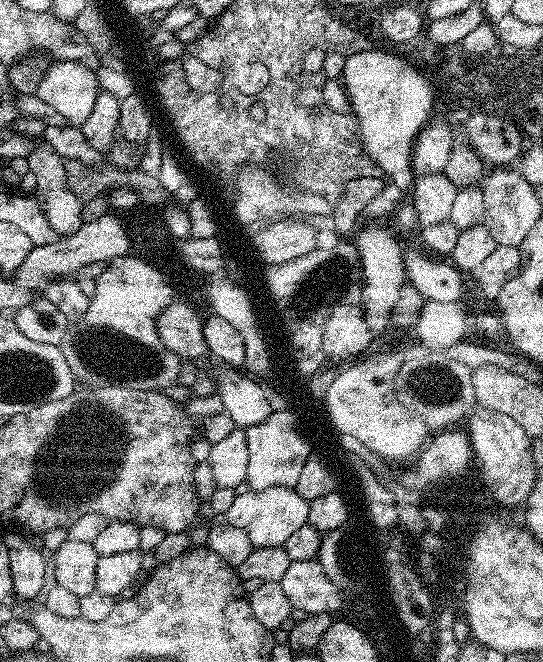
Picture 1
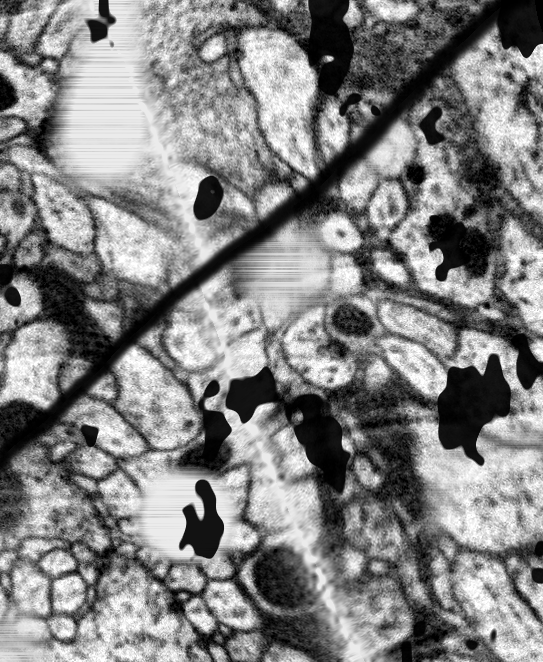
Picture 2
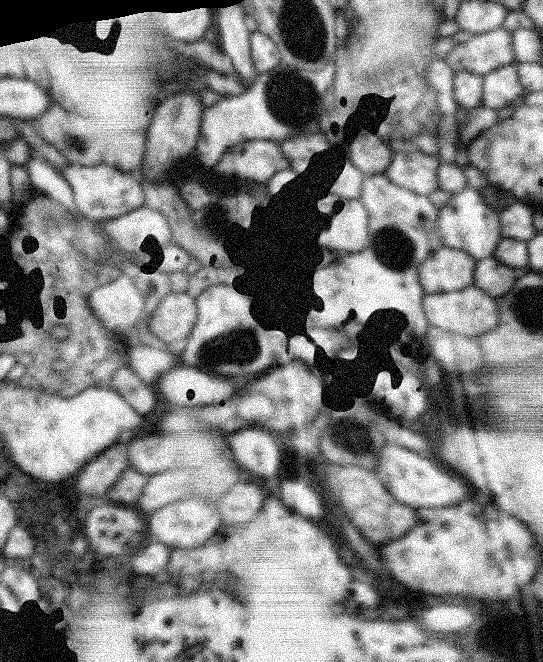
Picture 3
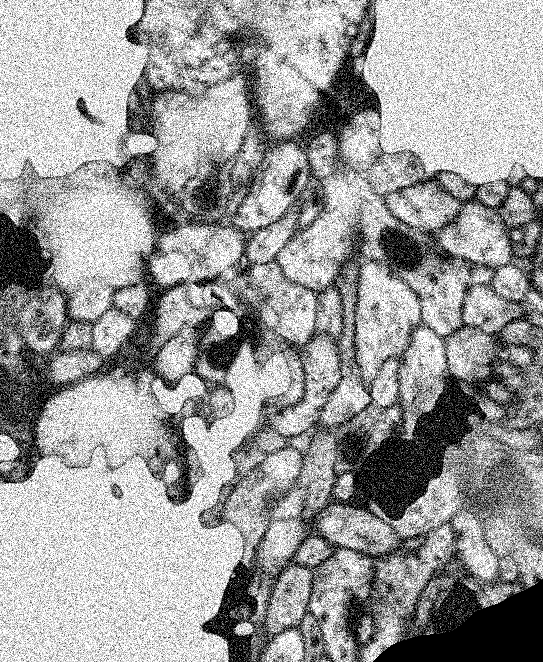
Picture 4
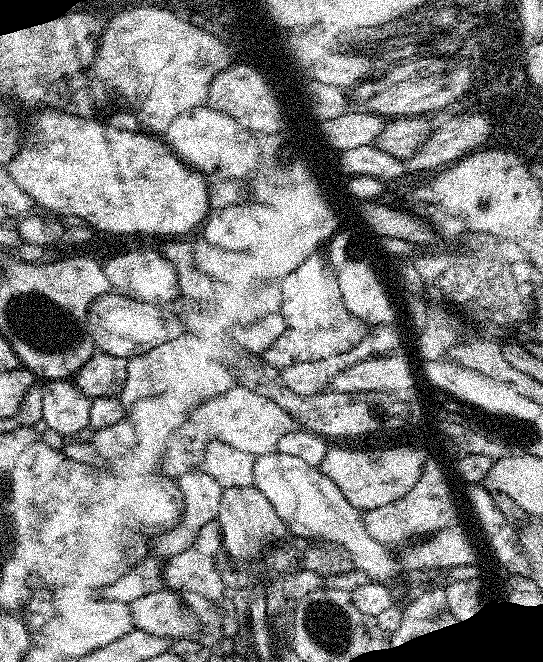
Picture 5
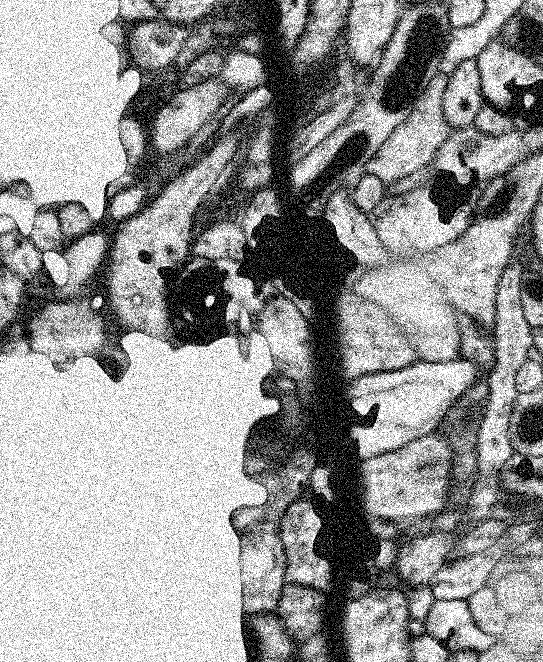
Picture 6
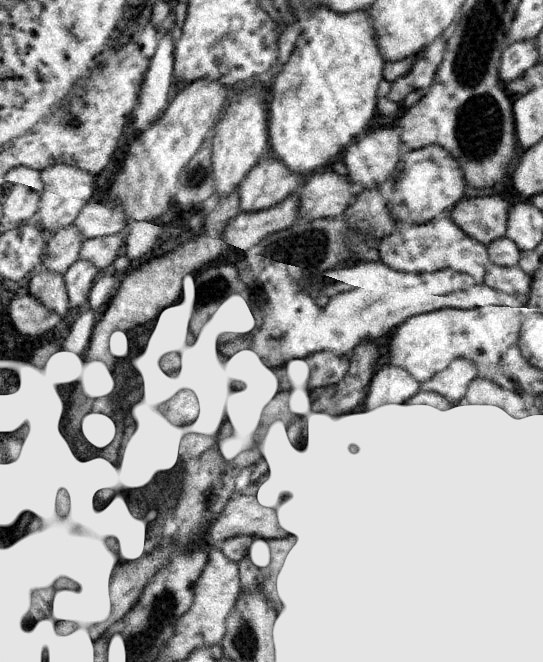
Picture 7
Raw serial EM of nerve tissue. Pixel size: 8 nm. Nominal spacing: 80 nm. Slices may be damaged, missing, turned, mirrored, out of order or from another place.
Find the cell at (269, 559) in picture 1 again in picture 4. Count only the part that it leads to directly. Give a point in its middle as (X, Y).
(517, 209)

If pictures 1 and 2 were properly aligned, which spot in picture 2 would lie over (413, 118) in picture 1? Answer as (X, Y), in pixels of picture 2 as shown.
(308, 101)

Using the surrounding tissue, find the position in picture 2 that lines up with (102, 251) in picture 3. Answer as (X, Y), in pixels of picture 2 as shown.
(128, 195)

